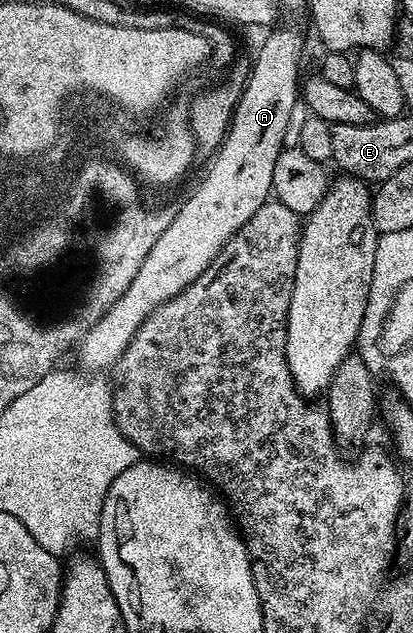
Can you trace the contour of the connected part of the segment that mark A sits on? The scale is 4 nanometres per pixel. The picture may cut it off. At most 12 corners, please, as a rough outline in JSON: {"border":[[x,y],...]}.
{"border":[[301,35],[252,60],[201,184],[135,281],[79,344],[86,372],[121,360],[270,202],[299,107]]}

